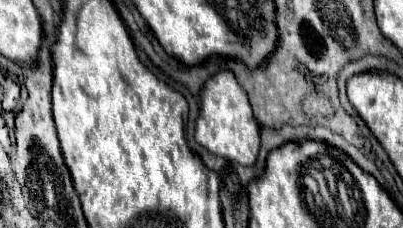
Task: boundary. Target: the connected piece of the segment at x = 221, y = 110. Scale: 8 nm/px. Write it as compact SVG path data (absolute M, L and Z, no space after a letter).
M227 69L211 77L201 91L201 111L195 127L195 141L203 145L209 153L237 161L241 165L255 165L259 153L259 123L251 113L249 99L243 87L237 83L235 75Z

